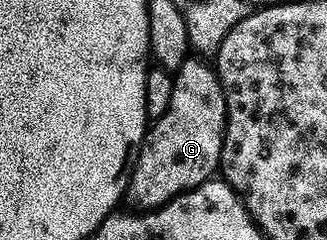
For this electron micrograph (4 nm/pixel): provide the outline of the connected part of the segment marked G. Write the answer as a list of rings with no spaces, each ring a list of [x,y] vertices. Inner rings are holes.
[[[188,57],[184,65],[173,72],[172,101],[168,101],[168,109],[164,109],[161,117],[149,124],[146,137],[142,140],[142,148],[138,151],[138,160],[134,163],[134,171],[130,175],[130,183],[126,187],[125,202],[131,203],[134,209],[153,209],[162,207],[178,195],[191,191],[204,181],[215,178],[219,170],[218,162],[224,145],[224,129],[226,128],[226,98],[218,80],[218,72],[202,59]]]

